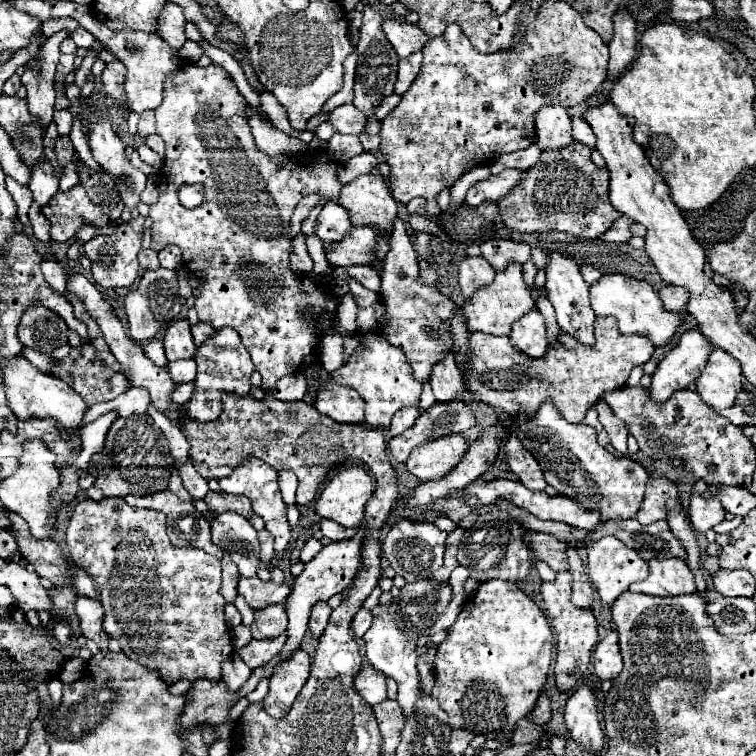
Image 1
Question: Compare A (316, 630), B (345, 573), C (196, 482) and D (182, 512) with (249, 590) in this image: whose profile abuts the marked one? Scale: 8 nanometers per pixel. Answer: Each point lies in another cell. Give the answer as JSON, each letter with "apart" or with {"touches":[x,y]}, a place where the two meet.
{"A":"apart","B":{"touches":[290,593]},"C":"apart","D":"apart"}

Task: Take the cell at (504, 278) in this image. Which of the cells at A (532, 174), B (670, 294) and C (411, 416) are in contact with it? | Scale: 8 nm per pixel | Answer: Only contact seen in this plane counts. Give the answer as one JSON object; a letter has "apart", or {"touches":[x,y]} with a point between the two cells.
{"A":"apart","B":"apart","C":"apart"}

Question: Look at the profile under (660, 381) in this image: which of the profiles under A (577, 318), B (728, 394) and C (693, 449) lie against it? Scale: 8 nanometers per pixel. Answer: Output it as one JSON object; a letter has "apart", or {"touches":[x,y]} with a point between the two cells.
{"A":"apart","B":{"touches":[703,366]},"C":{"touches":[667,400]}}

